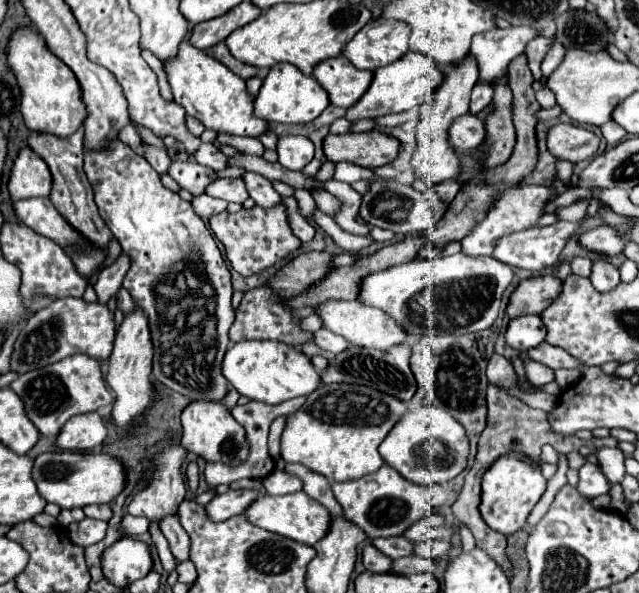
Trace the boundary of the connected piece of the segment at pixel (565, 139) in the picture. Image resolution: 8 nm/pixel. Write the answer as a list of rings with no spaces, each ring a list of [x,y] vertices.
[[[557,124],[547,134],[547,148],[553,156],[575,164],[597,152],[599,138],[591,130],[573,124]]]

